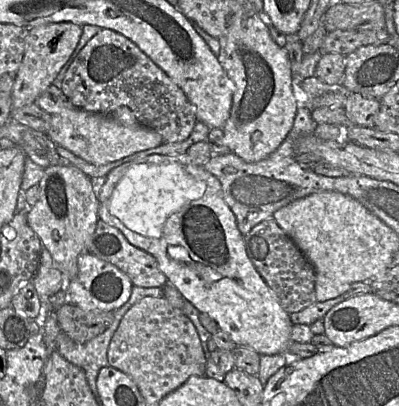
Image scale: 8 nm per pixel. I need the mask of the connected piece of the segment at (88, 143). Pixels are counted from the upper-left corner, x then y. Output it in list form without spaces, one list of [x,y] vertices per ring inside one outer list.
[[[68,104],[60,112],[51,114],[51,124],[47,135],[56,144],[94,165],[105,165],[118,161],[134,153],[152,149],[164,143],[159,133],[140,124],[131,110],[125,106],[117,109],[113,115],[102,115],[88,112]]]

